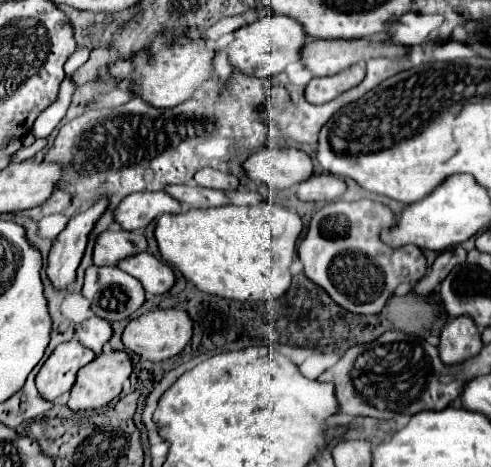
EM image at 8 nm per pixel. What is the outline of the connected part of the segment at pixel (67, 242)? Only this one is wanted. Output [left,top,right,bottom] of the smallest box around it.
[47,200,107,290]

